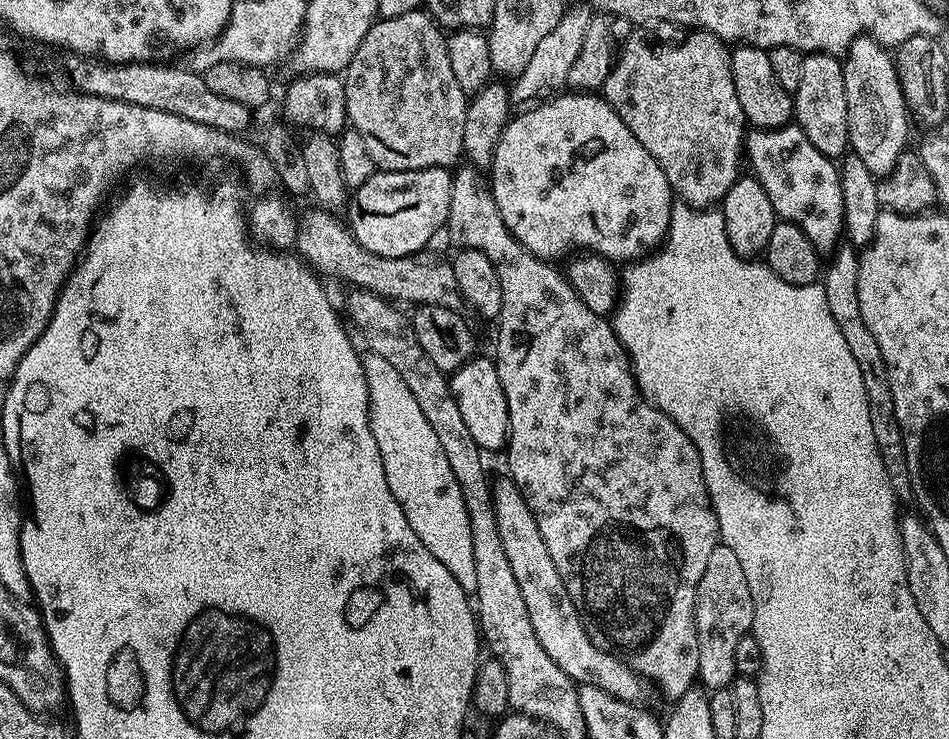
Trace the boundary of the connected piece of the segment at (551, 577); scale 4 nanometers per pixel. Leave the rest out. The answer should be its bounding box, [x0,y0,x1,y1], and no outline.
[492,478,654,706]

